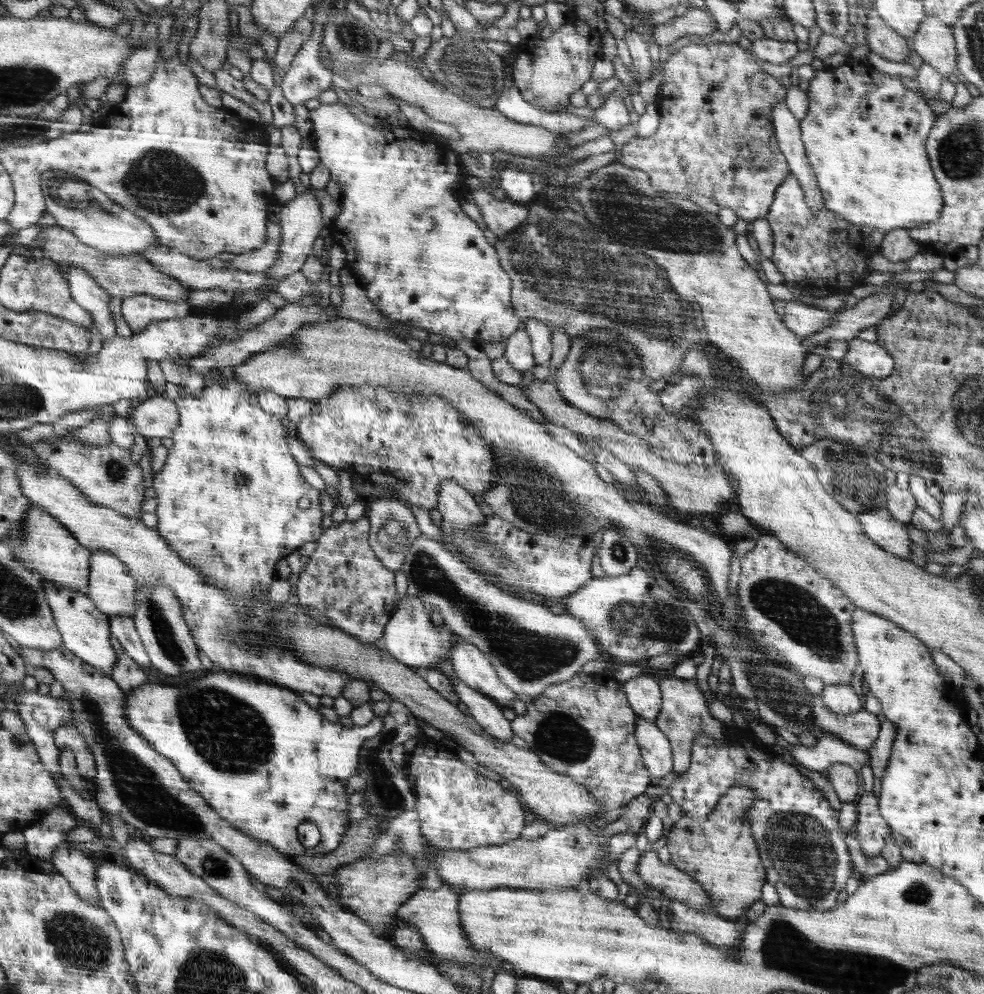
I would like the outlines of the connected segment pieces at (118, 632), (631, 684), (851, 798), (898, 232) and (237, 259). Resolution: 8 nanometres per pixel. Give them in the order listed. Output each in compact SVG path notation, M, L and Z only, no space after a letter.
M130 615L112 616L111 634L119 639L125 652L135 658L142 666L153 665L153 660L137 629L137 622L134 617Z
M639 675L627 680L626 687L628 702L631 702L632 710L644 720L654 722L659 716L660 687L654 677Z
M836 763L830 765L826 773L830 776L830 784L842 804L854 804L858 801L862 792L862 780L854 767Z
M894 229L888 233L885 233L883 241L880 245L882 256L891 261L906 261L917 254L924 252L924 243L915 241L909 235L909 229Z
M268 223L267 241L258 249L235 255L231 261L221 260L218 256L208 258L211 267L217 269L236 269L246 272L265 272L279 257L281 245L281 226L278 223Z

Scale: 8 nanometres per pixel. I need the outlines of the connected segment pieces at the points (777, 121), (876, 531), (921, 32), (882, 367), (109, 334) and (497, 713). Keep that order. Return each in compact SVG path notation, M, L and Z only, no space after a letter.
M784 102L776 106L772 119L774 119L775 137L790 166L792 176L799 180L806 205L813 213L823 209L825 202L818 188L816 175L806 156L799 120L794 117Z
M884 507L868 512L856 514L863 530L885 551L890 551L900 558L909 559L911 556L910 544L906 524L898 522Z
M926 16L914 37L909 39L910 47L922 58L936 67L947 78L957 69L957 50L953 37L953 28L939 18Z
M858 338L847 342L848 352L844 355L843 362L860 374L882 380L895 372L895 355L888 354L876 342L864 342Z
M72 264L65 266L75 300L96 318L96 327L104 341L119 337L118 326L112 314L112 296L85 268Z
M449 678L459 700L466 704L468 712L485 731L504 742L510 742L513 731L511 721L503 715L503 709L487 695L480 694L460 679Z

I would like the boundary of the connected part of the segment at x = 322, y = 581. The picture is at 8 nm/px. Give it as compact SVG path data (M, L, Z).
M366 515L356 521L328 522L324 534L298 577L296 596L300 607L330 619L336 629L372 644L382 638L390 612L396 608L394 573L388 570L369 545L370 521Z

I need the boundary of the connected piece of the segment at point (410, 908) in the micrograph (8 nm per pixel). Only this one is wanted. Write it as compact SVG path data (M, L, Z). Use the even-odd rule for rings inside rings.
M443 884L436 890L419 890L398 911L396 922L398 926L413 926L419 930L423 941L426 943L426 951L434 959L453 961L456 964L490 964L496 968L505 965L502 958L498 958L489 952L480 952L471 948L471 942L467 941L467 932L464 932L462 918L458 916L459 894L452 891L451 885Z

